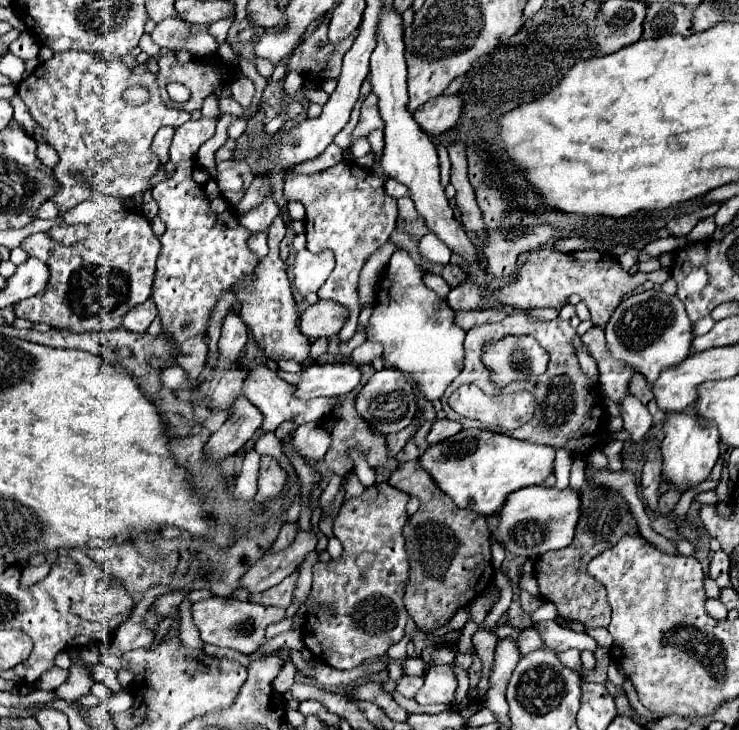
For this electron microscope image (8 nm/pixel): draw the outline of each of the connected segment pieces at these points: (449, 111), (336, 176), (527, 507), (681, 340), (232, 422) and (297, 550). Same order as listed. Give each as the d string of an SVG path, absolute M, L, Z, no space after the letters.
M441 94L437 98L427 100L413 116L427 134L435 136L455 128L461 122L463 104L465 102L459 94L451 94L451 96Z
M339 162L333 168L327 168L319 174L287 174L285 176L285 188L283 194L287 200L297 200L305 206L305 236L307 236L307 250L311 250L313 254L321 254L323 250L331 250L335 254L335 268L329 274L329 278L325 280L325 284L319 288L317 296L319 298L331 298L343 306L349 308L351 318L347 320L347 324L343 326L343 330L339 332L339 340L345 342L353 336L355 328L357 328L357 316L359 316L359 272L363 268L363 264L367 262L367 258L379 250L389 234L395 228L395 220L397 220L397 202L395 198L387 196L385 188L383 188L383 180L377 178L371 170L365 170L361 166L357 166L355 162Z
M555 486L523 488L519 492L513 492L507 498L507 504L503 506L503 512L499 512L501 524L495 532L495 538L501 540L501 544L517 556L539 558L547 550L567 548L573 542L579 516L581 516L579 490L573 490L569 486L565 490L559 490Z
M645 290L619 302L605 326L605 340L607 350L615 360L629 364L635 372L647 378L649 386L653 386L663 370L683 362L691 354L693 324L677 296L669 296L661 290Z
M239 396L233 406L233 414L219 428L219 432L215 432L209 438L205 450L215 458L227 458L235 454L239 448L243 448L247 440L253 438L261 422L263 422L263 416L259 408L255 408L245 396Z
M299 532L289 548L275 554L265 554L257 564L253 564L253 568L249 568L247 574L241 578L239 588L247 594L269 590L285 576L289 576L303 562L305 554L315 550L315 546L317 538L313 532Z

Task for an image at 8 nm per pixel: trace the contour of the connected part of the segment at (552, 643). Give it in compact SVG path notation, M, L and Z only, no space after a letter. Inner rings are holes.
M547 622L545 628L541 630L541 636L543 636L545 646L553 648L555 652L565 652L571 648L593 652L597 648L597 642L591 636L587 636L583 632L575 632L575 630L561 626L557 622Z

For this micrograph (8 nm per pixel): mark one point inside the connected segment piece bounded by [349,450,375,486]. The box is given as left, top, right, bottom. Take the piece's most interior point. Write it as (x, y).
(366, 474)

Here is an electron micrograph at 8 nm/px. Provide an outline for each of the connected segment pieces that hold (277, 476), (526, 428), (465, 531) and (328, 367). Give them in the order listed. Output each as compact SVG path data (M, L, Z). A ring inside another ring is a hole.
M261 456L261 468L259 468L259 490L255 496L255 504L263 504L267 498L273 498L281 492L285 484L285 470L279 466L279 462L271 456Z
M511 312L505 320L497 322L497 324L483 324L477 326L473 330L467 332L465 338L465 364L461 374L447 386L445 396L441 398L441 404L447 404L447 398L451 394L451 390L457 390L461 384L475 384L479 388L483 386L493 386L491 380L491 372L489 368L483 366L483 352L485 346L489 342L493 342L493 338L501 340L503 336L533 336L543 350L547 350L549 354L549 366L543 374L539 376L529 376L525 380L521 380L519 384L515 384L515 388L525 388L529 392L535 394L537 402L537 412L535 416L523 424L515 436L519 440L527 440L533 444L547 444L553 448L565 448L571 454L577 456L585 456L591 452L591 448L601 440L601 436L607 430L607 414L601 406L601 400L597 396L597 386L581 372L579 364L577 364L577 356L575 356L575 348L571 344L571 340L575 338L575 328L565 322L565 320L551 320L551 322L533 322L529 320L529 316L525 312ZM551 392L551 398L547 398Z
M419 460L399 464L399 468L389 476L389 484L421 500L417 514L409 516L403 530L411 562L405 588L405 608L421 630L431 632L433 628L447 624L457 608L465 606L491 584L493 568L489 530L481 514L457 508L451 496L437 488L433 476L419 466Z
M355 362L339 364L313 364L303 370L303 378L297 384L299 398L317 398L317 396L341 396L351 392L361 380L361 370Z

